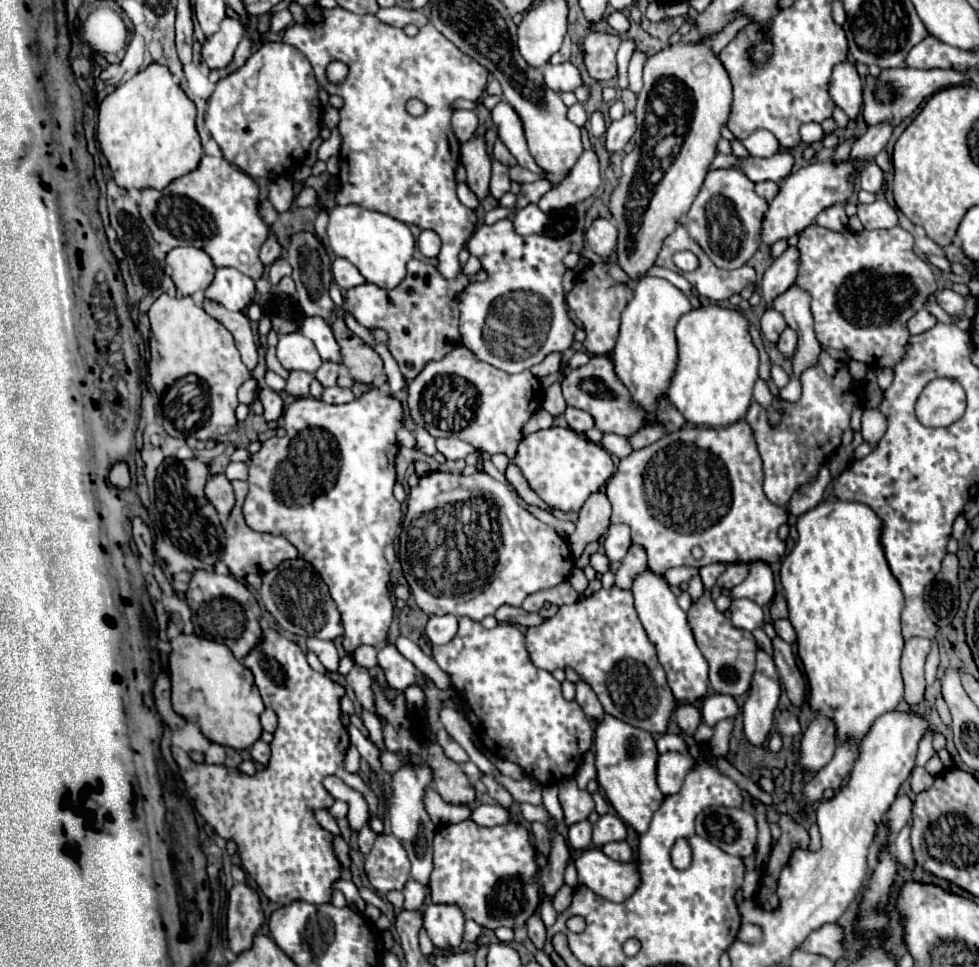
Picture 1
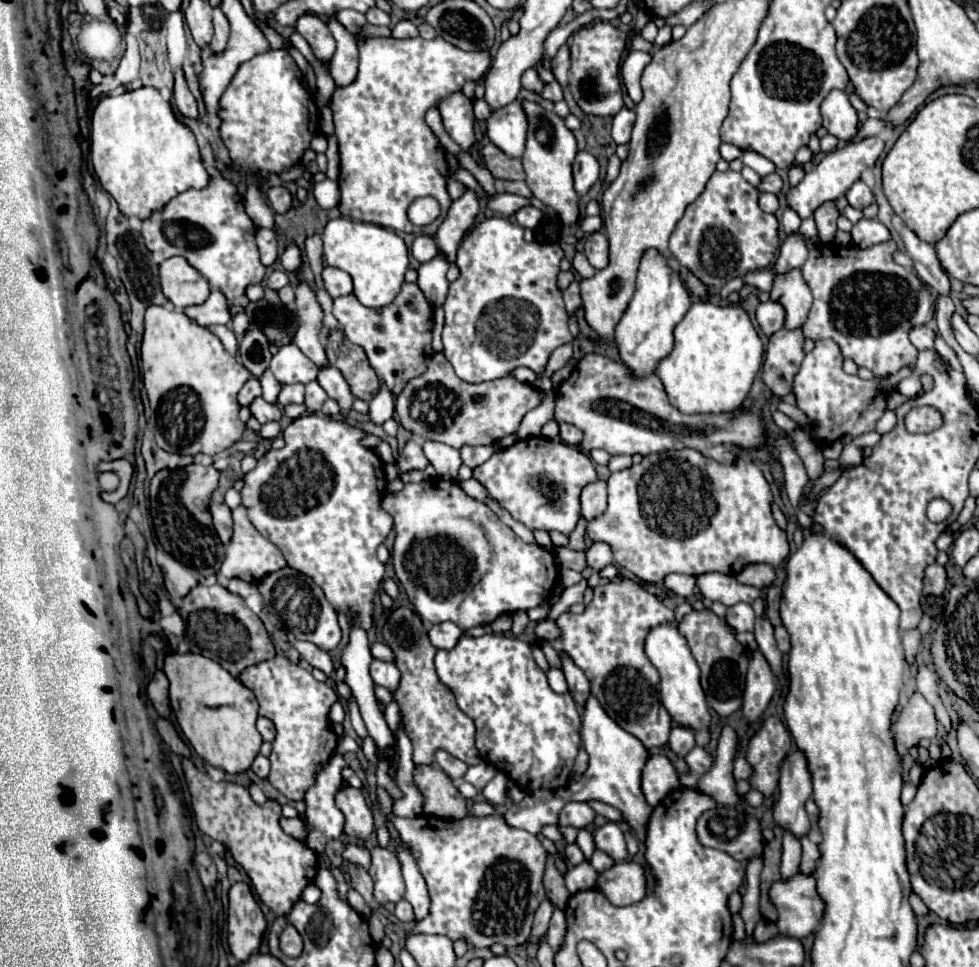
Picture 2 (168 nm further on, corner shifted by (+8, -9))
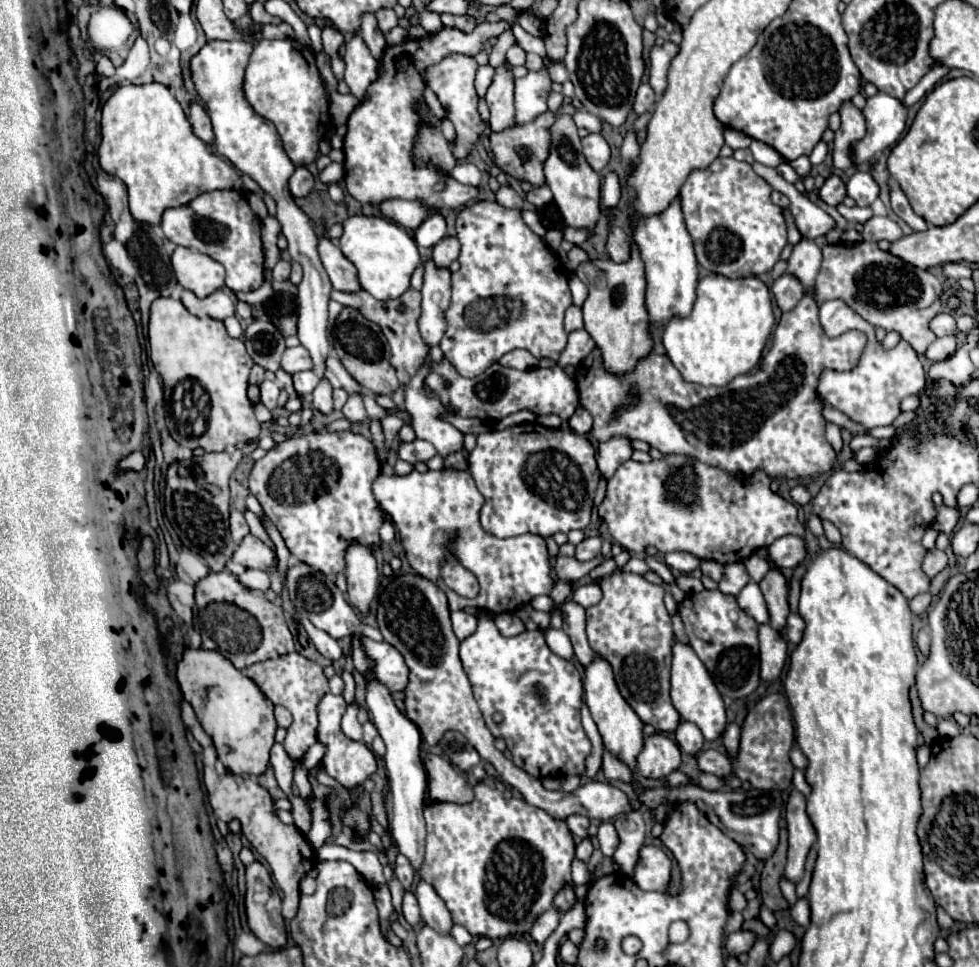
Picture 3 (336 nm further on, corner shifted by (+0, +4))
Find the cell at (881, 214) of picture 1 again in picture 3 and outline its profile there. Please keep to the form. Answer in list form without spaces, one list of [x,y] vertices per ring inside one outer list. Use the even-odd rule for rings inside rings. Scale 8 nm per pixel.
[[[871,217],[869,221],[865,221],[863,225],[863,239],[865,241],[881,241],[881,239],[887,239],[887,241],[897,241],[899,237],[903,237],[903,231],[901,227],[891,221],[889,217]]]

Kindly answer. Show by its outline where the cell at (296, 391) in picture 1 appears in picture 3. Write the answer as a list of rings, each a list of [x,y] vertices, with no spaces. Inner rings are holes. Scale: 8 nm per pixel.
[[[301,371],[301,373],[293,375],[293,385],[295,385],[297,395],[311,393],[317,383],[319,383],[319,377],[313,371]]]

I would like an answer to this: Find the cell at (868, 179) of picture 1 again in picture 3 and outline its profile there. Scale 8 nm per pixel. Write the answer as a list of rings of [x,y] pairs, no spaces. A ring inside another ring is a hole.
[[[857,171],[847,183],[847,195],[853,197],[859,207],[867,207],[879,197],[879,185],[867,171]]]

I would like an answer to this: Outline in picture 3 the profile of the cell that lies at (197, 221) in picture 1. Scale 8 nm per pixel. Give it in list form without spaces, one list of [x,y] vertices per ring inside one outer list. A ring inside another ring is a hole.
[[[235,191],[201,193],[181,207],[171,207],[161,217],[161,229],[169,241],[195,249],[221,263],[227,271],[225,287],[231,291],[253,291],[263,285],[261,219],[251,211],[247,199]]]

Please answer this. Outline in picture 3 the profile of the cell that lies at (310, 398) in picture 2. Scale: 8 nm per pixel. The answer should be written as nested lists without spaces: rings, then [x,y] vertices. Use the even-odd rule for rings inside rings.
[[[323,377],[321,381],[319,381],[319,385],[313,389],[313,407],[317,409],[317,411],[321,411],[321,413],[331,413],[333,411],[333,401],[331,401],[331,391],[333,391],[333,387],[329,385],[329,381]]]

